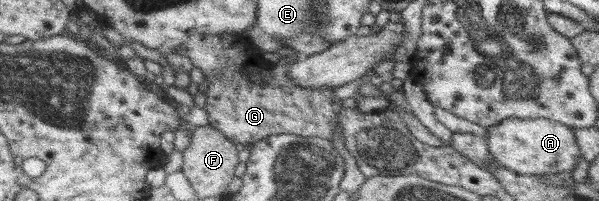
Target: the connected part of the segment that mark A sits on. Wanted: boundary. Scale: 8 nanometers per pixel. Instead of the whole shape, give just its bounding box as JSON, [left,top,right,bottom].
[486,117,582,175]

